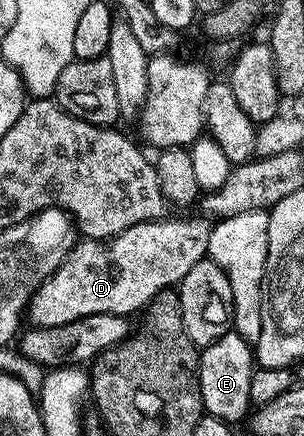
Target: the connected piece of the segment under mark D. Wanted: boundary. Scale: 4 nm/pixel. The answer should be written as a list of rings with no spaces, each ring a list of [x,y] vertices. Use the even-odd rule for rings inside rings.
[[[203,216],[171,217],[142,222],[112,238],[76,241],[69,261],[60,264],[32,296],[26,313],[30,325],[69,324],[69,320],[97,312],[138,315],[160,291],[178,287],[179,281],[189,276],[189,268],[208,257],[212,223]],[[71,270],[75,273],[72,282]],[[71,286],[75,290],[71,290]]]

